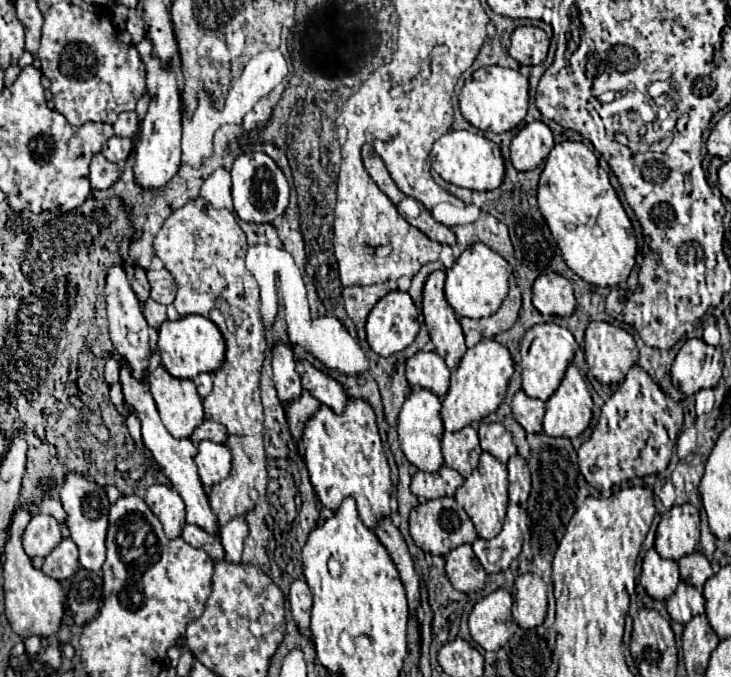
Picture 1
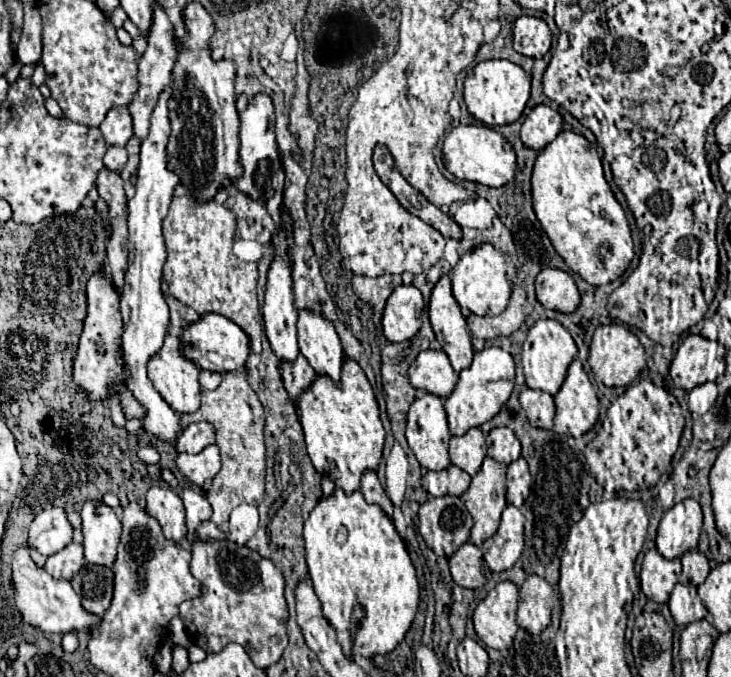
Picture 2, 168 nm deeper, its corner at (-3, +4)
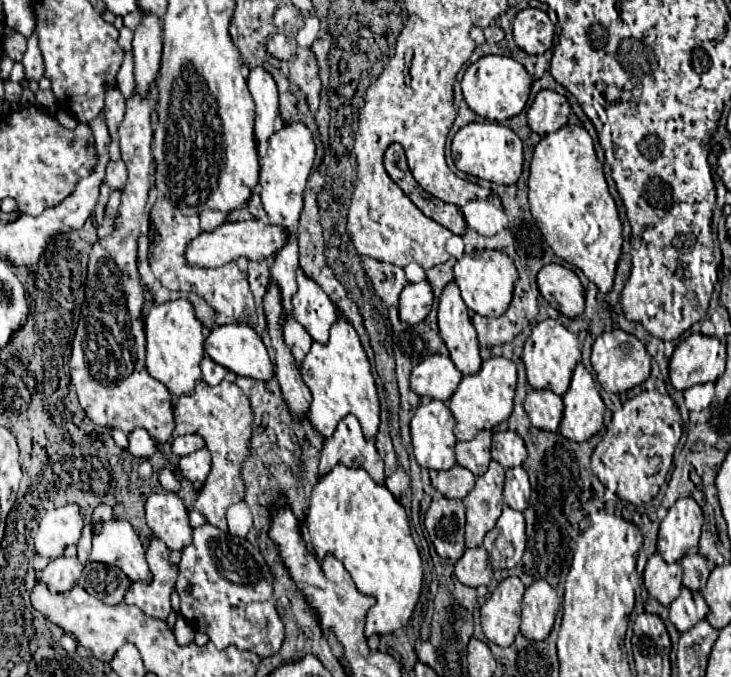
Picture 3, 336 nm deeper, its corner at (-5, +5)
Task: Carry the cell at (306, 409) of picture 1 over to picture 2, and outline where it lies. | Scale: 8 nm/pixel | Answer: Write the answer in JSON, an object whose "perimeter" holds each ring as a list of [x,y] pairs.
{"perimeter":[[[298,355],[298,359],[294,363],[282,361],[282,379],[284,379],[284,387],[290,395],[290,401],[296,405],[302,391],[306,391],[306,387],[310,387],[310,383],[314,383],[316,373],[308,365],[308,361],[302,355]]]}

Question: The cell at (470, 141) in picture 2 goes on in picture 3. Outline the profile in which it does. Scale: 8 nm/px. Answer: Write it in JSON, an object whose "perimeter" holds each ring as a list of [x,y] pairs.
{"perimeter":[[[472,122],[456,132],[452,140],[452,158],[458,170],[466,174],[494,184],[516,184],[524,164],[522,140],[508,126],[498,122]]]}

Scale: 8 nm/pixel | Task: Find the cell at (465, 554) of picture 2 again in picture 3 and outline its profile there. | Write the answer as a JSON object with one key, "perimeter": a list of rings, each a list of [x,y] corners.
{"perimeter":[[[484,546],[470,548],[464,552],[464,556],[456,562],[456,578],[466,586],[488,586],[492,580],[492,566],[488,562],[488,552]]]}

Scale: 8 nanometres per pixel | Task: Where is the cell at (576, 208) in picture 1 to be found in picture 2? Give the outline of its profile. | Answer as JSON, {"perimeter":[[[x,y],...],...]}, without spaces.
{"perimeter":[[[562,131],[540,151],[532,171],[534,211],[564,263],[590,285],[616,281],[634,259],[634,243],[622,205],[604,179],[596,147],[582,135]]]}

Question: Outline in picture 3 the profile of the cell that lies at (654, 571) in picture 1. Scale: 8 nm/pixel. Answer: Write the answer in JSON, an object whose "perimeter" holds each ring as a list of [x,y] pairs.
{"perimeter":[[[654,554],[648,558],[644,570],[644,586],[652,598],[664,606],[670,606],[670,602],[680,596],[682,570],[678,564],[666,564],[660,554]]]}

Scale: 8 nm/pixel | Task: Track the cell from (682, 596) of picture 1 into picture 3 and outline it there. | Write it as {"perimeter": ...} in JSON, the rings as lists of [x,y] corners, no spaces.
{"perimeter":[[[682,588],[682,594],[670,604],[670,622],[678,632],[686,632],[706,618],[709,608],[698,591]]]}

